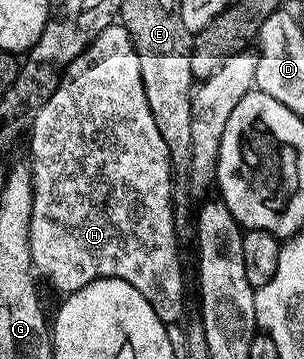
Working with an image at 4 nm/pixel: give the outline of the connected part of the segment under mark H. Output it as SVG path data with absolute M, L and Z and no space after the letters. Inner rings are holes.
M115 24L104 28L104 32L100 32L100 36L96 36L96 40L87 50L83 52L79 58L72 60L72 64L62 73L60 84L56 88L56 92L52 92L50 99L44 105L37 107L32 114L32 122L34 118L34 127L30 130L30 158L28 157L28 165L30 167L30 175L34 178L34 199L32 200L32 216L30 217L30 255L34 261L34 269L39 275L42 274L55 286L56 289L62 290L63 295L75 294L80 288L84 288L89 282L95 282L97 278L119 278L128 284L132 284L132 288L136 288L136 292L140 292L140 296L144 296L144 300L148 300L148 304L152 304L152 312L156 312L156 316L160 316L160 320L167 324L173 324L182 314L182 305L186 302L186 282L182 279L182 266L178 260L178 240L179 233L174 229L174 179L172 177L172 167L170 164L170 153L168 152L168 144L164 144L164 136L160 136L160 128L156 128L156 120L152 120L152 110L148 108L148 98L144 96L144 86L140 80L140 62L134 51L132 40L128 36L125 26Z

